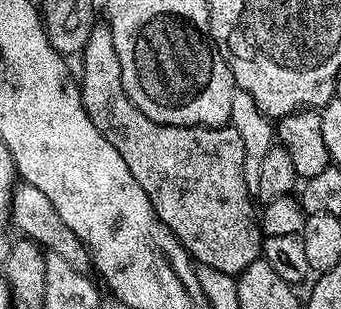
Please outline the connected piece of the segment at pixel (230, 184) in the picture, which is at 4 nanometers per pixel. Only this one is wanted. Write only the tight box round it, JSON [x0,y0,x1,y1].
[77,23,263,275]

